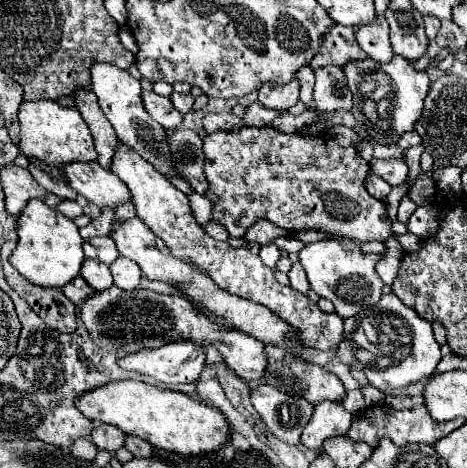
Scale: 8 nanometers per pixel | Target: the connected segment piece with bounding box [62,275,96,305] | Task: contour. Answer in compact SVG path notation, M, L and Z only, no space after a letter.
M80 275L74 277L68 285L64 285L62 291L64 291L64 295L66 295L72 303L76 303L76 305L80 305L86 297L92 297L92 295L96 293Z

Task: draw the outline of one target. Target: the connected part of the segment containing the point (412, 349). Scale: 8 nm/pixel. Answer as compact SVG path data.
M392 293L382 295L376 307L368 309L368 313L358 313L356 317L344 319L342 341L336 351L342 363L364 371L370 385L378 387L380 391L400 389L410 383L428 379L442 359L440 345L432 333L432 325L420 319Z

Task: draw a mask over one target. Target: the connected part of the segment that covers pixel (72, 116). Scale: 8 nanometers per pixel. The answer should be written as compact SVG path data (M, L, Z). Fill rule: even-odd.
M22 101L20 109L18 109L18 121L20 121L20 149L24 155L34 157L44 161L46 165L52 167L62 167L66 163L74 163L74 161L96 161L96 149L94 149L94 141L90 135L90 129L86 125L86 121L82 119L82 115L74 109L74 107L62 107L56 101Z

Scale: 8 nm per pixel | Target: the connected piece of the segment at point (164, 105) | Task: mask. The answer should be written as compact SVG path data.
M142 91L142 103L148 115L164 129L174 129L176 125L182 123L182 115L172 107L168 97L156 95L154 91Z

